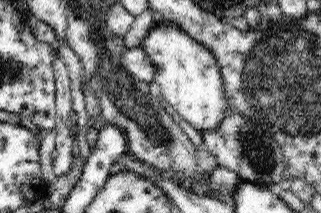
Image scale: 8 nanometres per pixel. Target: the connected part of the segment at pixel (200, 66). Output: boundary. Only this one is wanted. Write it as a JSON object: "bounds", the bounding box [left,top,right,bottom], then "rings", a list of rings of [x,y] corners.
{"bounds":[140,21,228,130],"rings":[[[173,21],[153,22],[140,47],[155,66],[154,81],[168,104],[196,130],[216,129],[228,111],[222,73],[215,55]]]}

